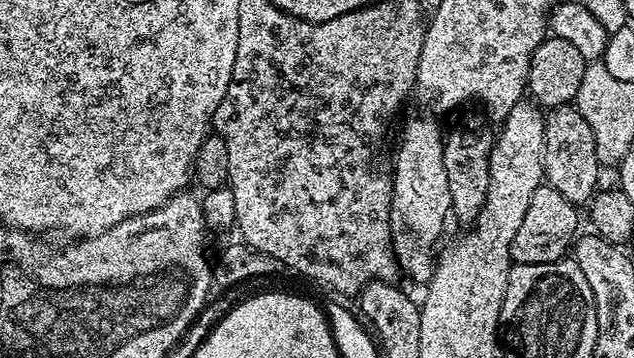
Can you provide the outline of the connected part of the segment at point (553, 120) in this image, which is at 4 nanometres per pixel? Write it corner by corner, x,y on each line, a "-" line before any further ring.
575,106
553,107
544,117
544,178
547,186
562,193
575,207
591,202
598,190
602,168
594,145
594,133

